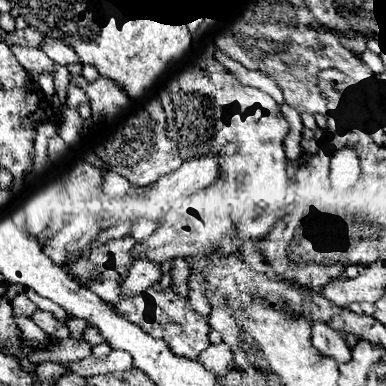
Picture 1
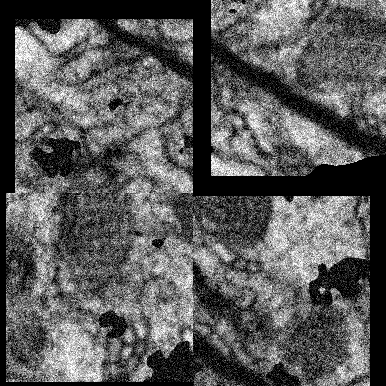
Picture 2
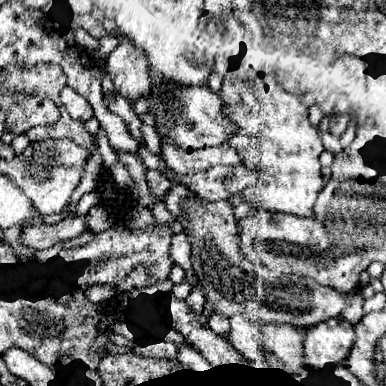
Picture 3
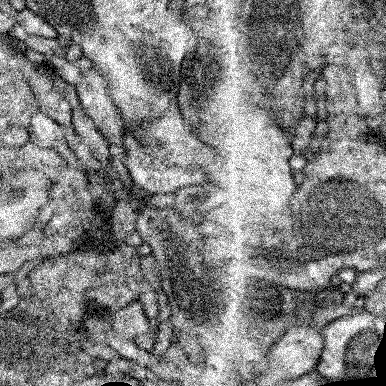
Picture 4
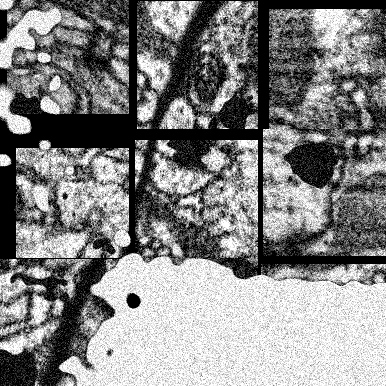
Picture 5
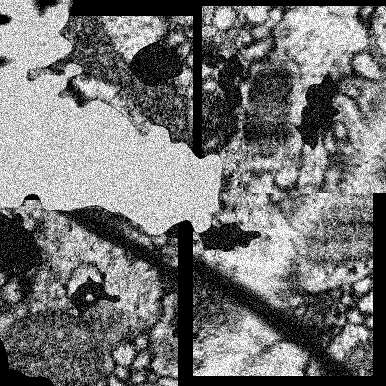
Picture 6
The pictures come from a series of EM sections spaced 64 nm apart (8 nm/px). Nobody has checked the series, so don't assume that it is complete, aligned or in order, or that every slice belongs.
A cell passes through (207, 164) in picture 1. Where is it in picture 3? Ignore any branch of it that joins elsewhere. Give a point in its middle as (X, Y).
(186, 162)

